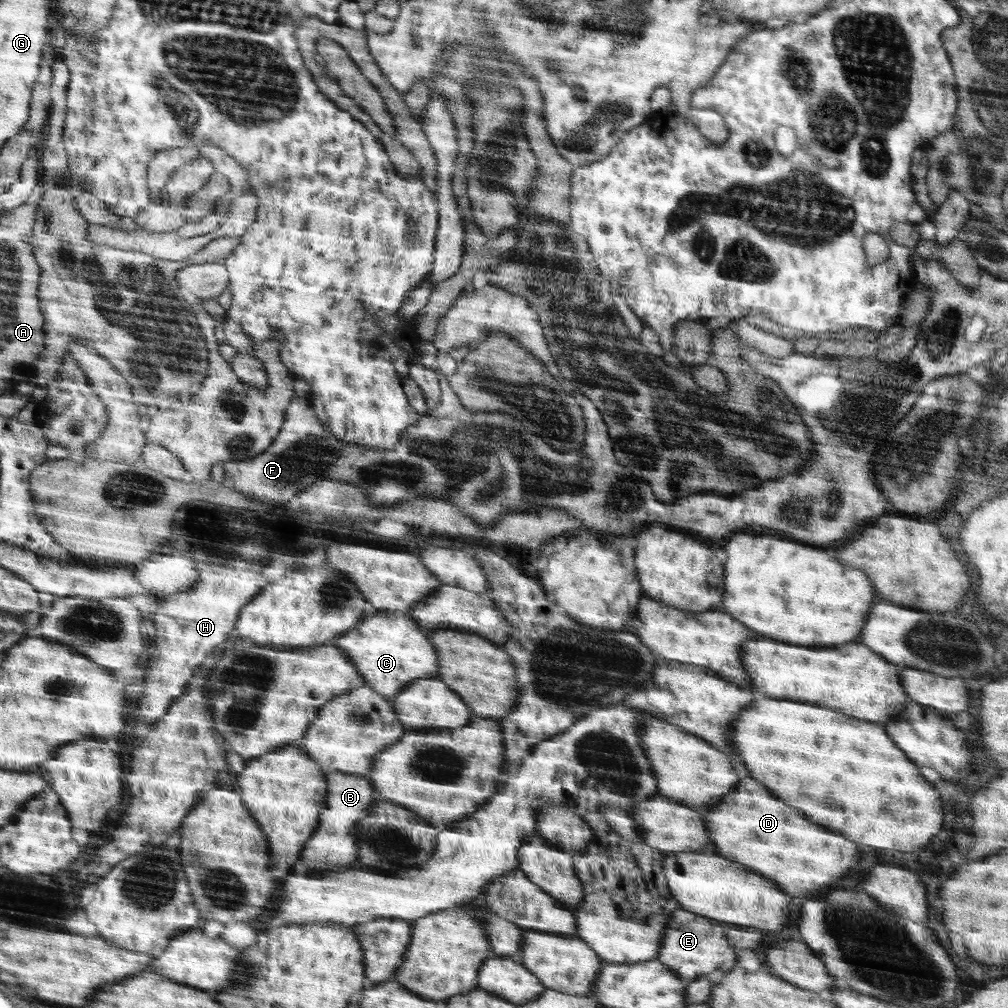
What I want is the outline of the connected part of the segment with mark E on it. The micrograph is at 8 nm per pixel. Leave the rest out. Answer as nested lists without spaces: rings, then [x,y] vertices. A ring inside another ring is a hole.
[[[680,909],[673,914],[664,936],[664,946],[655,959],[672,967],[685,982],[689,983],[700,976],[719,970],[726,962],[731,964],[738,962],[742,950],[756,948],[760,940],[762,932],[756,928],[730,926],[727,922],[708,919],[692,911]]]

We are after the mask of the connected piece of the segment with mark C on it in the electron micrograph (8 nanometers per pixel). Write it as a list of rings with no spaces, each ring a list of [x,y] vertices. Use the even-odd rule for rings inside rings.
[[[372,611],[356,628],[334,638],[332,643],[352,658],[353,665],[356,665],[366,684],[390,699],[416,680],[440,678],[436,646],[433,645],[430,634],[418,626],[416,619],[408,612]]]

